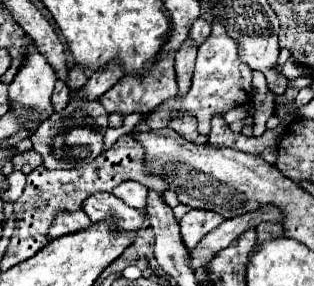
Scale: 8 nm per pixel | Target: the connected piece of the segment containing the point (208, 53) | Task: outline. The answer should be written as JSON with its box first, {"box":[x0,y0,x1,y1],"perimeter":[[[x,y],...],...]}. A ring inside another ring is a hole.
{"box":[146,23,256,135],"perimeter":[[[212,23],[212,33],[198,49],[192,89],[184,97],[168,99],[164,105],[160,105],[156,111],[152,111],[148,115],[146,123],[150,129],[162,129],[168,125],[170,117],[176,111],[188,111],[198,119],[200,135],[208,135],[210,133],[210,119],[214,115],[222,115],[238,105],[250,105],[254,101],[254,93],[256,93],[256,89],[252,85],[252,69],[240,61],[238,43],[226,33],[224,25]]]}

